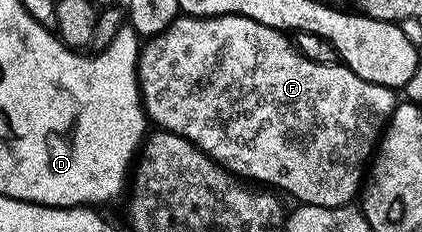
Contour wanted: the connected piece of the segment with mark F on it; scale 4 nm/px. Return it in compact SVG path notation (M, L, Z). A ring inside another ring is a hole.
M179 16L165 33L144 42L140 54L141 64L137 66L137 76L141 79L141 100L145 102L146 114L158 130L174 133L187 139L192 148L202 149L212 161L222 165L238 179L256 183L261 187L272 187L284 194L286 198L287 196L294 197L301 205L328 209L343 209L352 206L356 202L353 200L356 197L358 200L362 192L363 182L367 177L367 166L372 162L389 120L393 118L393 113L397 110L398 94L387 87L379 87L375 83L367 83L359 79L359 75L355 75L343 64L311 63L311 59L303 56L296 44L285 37L288 36L282 30L263 27L263 23L255 23L255 19L246 17Z

